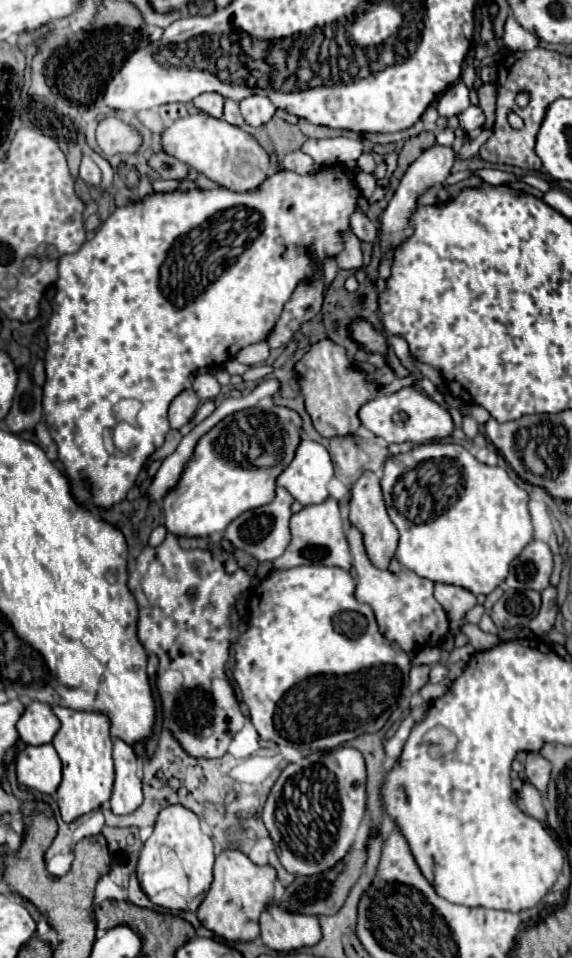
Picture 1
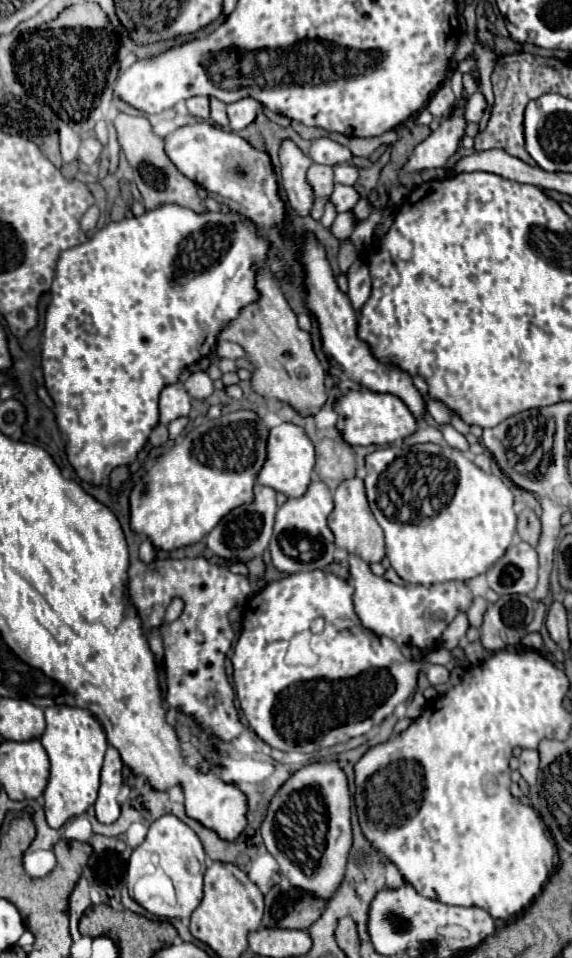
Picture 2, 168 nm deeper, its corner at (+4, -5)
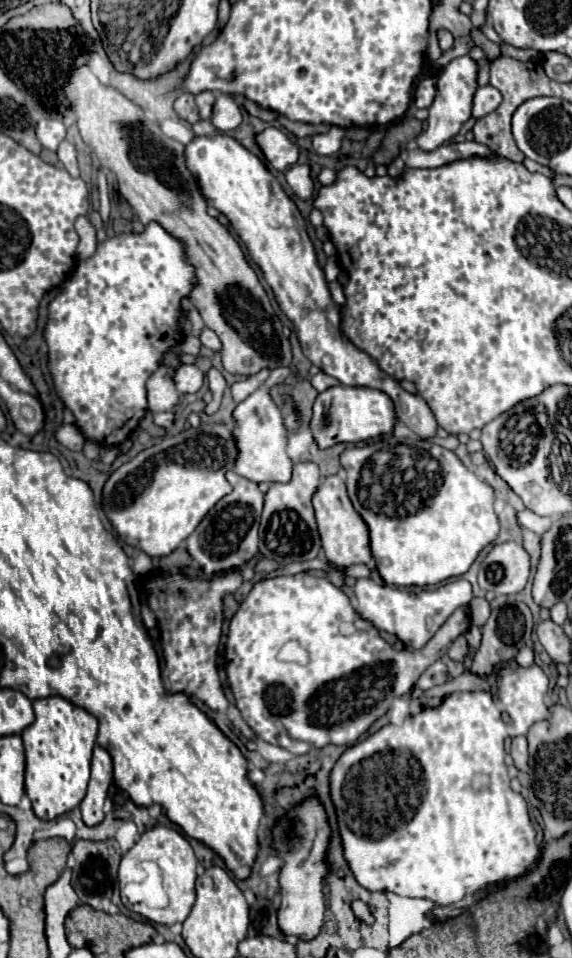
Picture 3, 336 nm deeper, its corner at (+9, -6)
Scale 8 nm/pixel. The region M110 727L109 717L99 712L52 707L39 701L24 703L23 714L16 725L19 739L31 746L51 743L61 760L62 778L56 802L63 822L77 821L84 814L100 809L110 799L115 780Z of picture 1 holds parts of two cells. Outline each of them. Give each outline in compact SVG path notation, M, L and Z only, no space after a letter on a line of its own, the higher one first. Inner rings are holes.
M28 701L24 703L16 730L23 743L39 746L50 743L60 727L61 723L53 714L52 706L39 701Z
M55 706L52 710L61 723L50 742L62 765L62 778L57 787L56 802L63 822L71 823L84 814L100 809L102 804L108 803L110 799L115 780L111 722L106 714L99 712L72 710L64 706Z

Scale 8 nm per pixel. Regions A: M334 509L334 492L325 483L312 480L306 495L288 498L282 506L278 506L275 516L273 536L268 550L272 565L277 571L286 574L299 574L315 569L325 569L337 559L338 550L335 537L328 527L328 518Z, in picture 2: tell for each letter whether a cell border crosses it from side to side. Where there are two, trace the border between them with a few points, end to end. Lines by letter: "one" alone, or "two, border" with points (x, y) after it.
A: one

